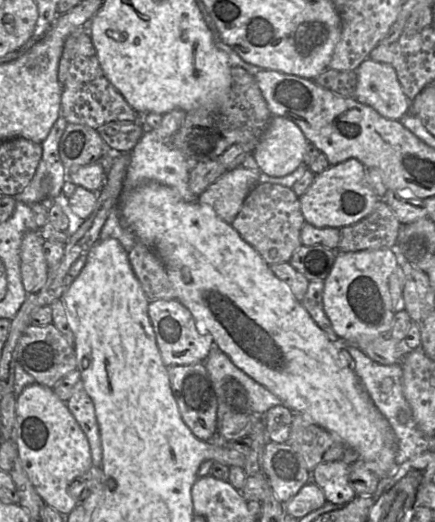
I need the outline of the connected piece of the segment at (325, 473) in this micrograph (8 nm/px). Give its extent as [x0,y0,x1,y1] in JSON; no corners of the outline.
[311,459,357,505]

